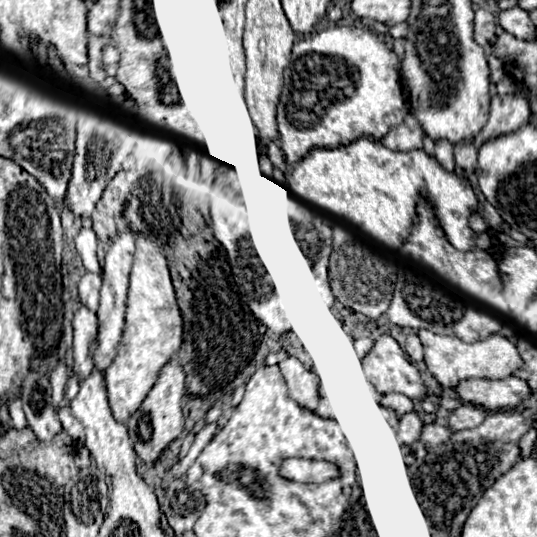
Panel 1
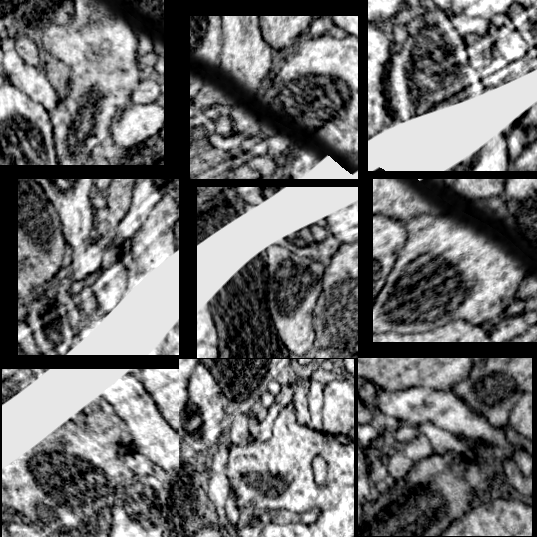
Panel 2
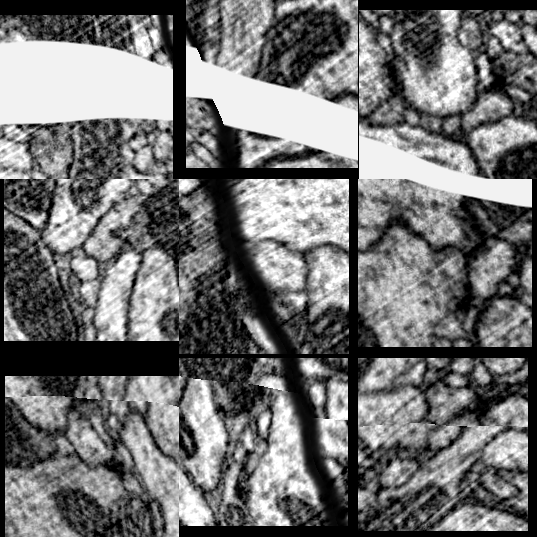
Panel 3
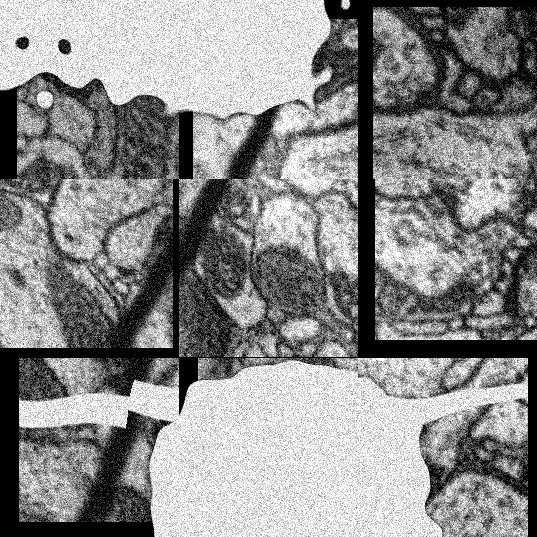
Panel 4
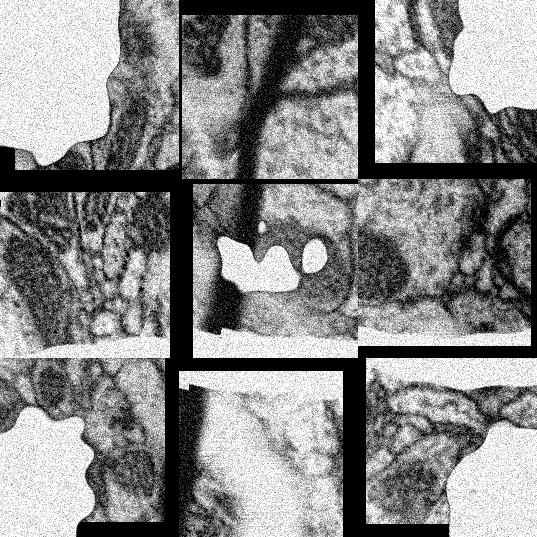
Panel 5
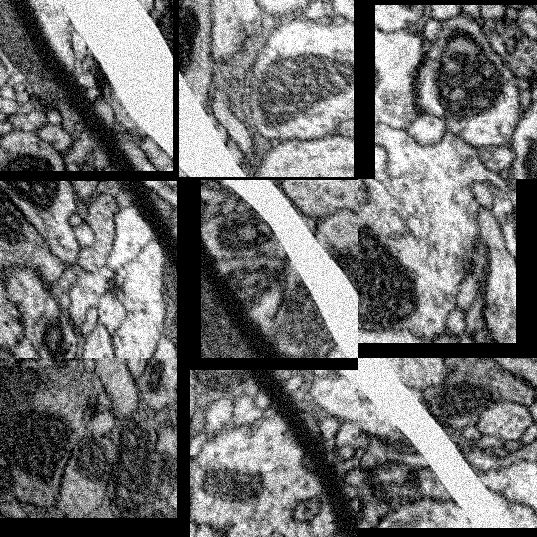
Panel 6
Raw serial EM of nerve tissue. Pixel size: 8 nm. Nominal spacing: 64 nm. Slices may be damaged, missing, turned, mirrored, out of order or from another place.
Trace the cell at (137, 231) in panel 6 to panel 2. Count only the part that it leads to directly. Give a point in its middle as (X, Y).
(147, 197)

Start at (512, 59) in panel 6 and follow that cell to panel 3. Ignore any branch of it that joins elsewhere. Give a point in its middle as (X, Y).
(530, 72)

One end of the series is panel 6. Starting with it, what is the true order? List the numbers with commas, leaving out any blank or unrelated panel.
6, 2, 5, 1, 3, 4

